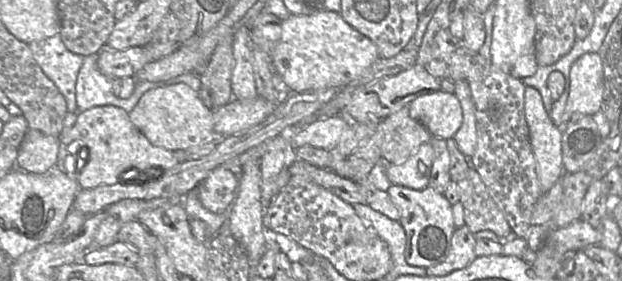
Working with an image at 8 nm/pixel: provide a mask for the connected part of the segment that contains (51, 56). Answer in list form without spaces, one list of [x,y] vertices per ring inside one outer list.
[[[56,35],[29,45],[43,73],[63,95],[68,112],[77,112],[76,81],[84,56],[69,51]]]

